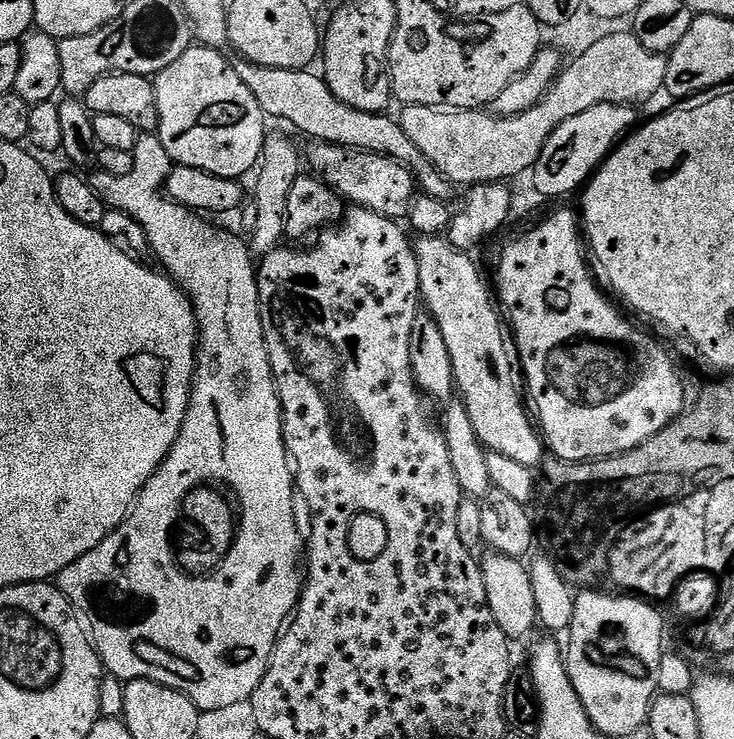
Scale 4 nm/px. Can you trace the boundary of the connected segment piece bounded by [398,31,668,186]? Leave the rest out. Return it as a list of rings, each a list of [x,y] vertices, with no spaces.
[[[631,31],[612,34],[595,43],[586,54],[571,61],[552,83],[539,104],[522,114],[498,116],[488,110],[445,110],[409,104],[398,116],[410,142],[426,154],[453,185],[498,184],[512,182],[538,162],[550,134],[574,114],[603,104],[639,105],[639,100],[661,95],[666,82],[667,55],[651,52]]]

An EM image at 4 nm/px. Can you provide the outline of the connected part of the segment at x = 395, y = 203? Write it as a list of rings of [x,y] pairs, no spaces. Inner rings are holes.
[[[309,143],[306,164],[323,180],[341,201],[357,208],[365,208],[387,220],[403,221],[409,215],[410,205],[418,192],[418,185],[411,172],[388,156],[373,152],[358,152],[337,144]]]

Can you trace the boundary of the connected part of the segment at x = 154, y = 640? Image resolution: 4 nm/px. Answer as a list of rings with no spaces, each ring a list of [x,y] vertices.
[[[141,134],[131,154],[134,158],[134,170],[130,170],[130,174],[126,174],[125,176],[111,176],[108,172],[96,170],[91,173],[93,176],[89,175],[87,177],[87,182],[102,198],[105,209],[112,210],[112,208],[117,208],[118,211],[125,212],[125,214],[128,215],[142,231],[144,231],[144,236],[148,239],[148,244],[152,247],[153,254],[160,259],[161,265],[159,264],[159,267],[180,285],[180,289],[182,289],[182,291],[188,295],[189,300],[192,301],[192,307],[196,310],[196,323],[198,325],[198,359],[196,362],[196,375],[192,378],[192,397],[188,403],[186,418],[182,422],[182,430],[178,434],[178,438],[174,442],[170,454],[164,459],[160,469],[158,469],[150,478],[150,482],[146,482],[146,486],[140,491],[140,496],[137,498],[135,504],[133,504],[131,512],[129,512],[126,519],[120,523],[118,530],[114,530],[98,546],[94,546],[94,550],[90,550],[90,554],[82,554],[82,558],[78,558],[70,566],[66,566],[66,570],[62,570],[58,577],[58,587],[60,593],[69,600],[77,613],[79,613],[79,615],[86,621],[87,631],[90,633],[92,643],[96,646],[96,653],[100,656],[100,662],[104,665],[105,669],[111,673],[111,675],[114,675],[119,680],[125,682],[130,680],[153,680],[162,686],[173,688],[182,694],[186,694],[186,698],[190,698],[190,702],[194,702],[194,706],[199,708],[201,712],[221,710],[228,706],[234,706],[234,704],[238,702],[251,701],[253,694],[258,690],[258,686],[266,674],[268,663],[272,660],[272,651],[276,648],[276,641],[279,640],[280,633],[284,631],[292,613],[295,612],[296,603],[300,601],[300,589],[304,587],[305,582],[305,577],[302,575],[302,549],[305,547],[306,540],[302,535],[302,528],[300,532],[299,526],[296,525],[296,500],[298,504],[298,493],[294,483],[294,465],[288,455],[286,446],[284,445],[284,415],[280,409],[280,393],[277,392],[276,382],[272,378],[272,367],[270,366],[270,358],[268,357],[268,347],[264,341],[262,314],[260,313],[260,295],[258,294],[258,282],[256,281],[258,268],[254,263],[254,256],[250,251],[249,245],[245,243],[245,241],[243,244],[234,233],[223,232],[222,229],[215,228],[212,224],[207,224],[207,222],[204,221],[207,219],[205,219],[203,215],[193,212],[190,208],[183,208],[180,204],[175,204],[175,202],[168,199],[165,188],[168,176],[172,173],[174,165],[170,158],[170,154],[166,154],[166,146],[162,146],[159,135]]]

